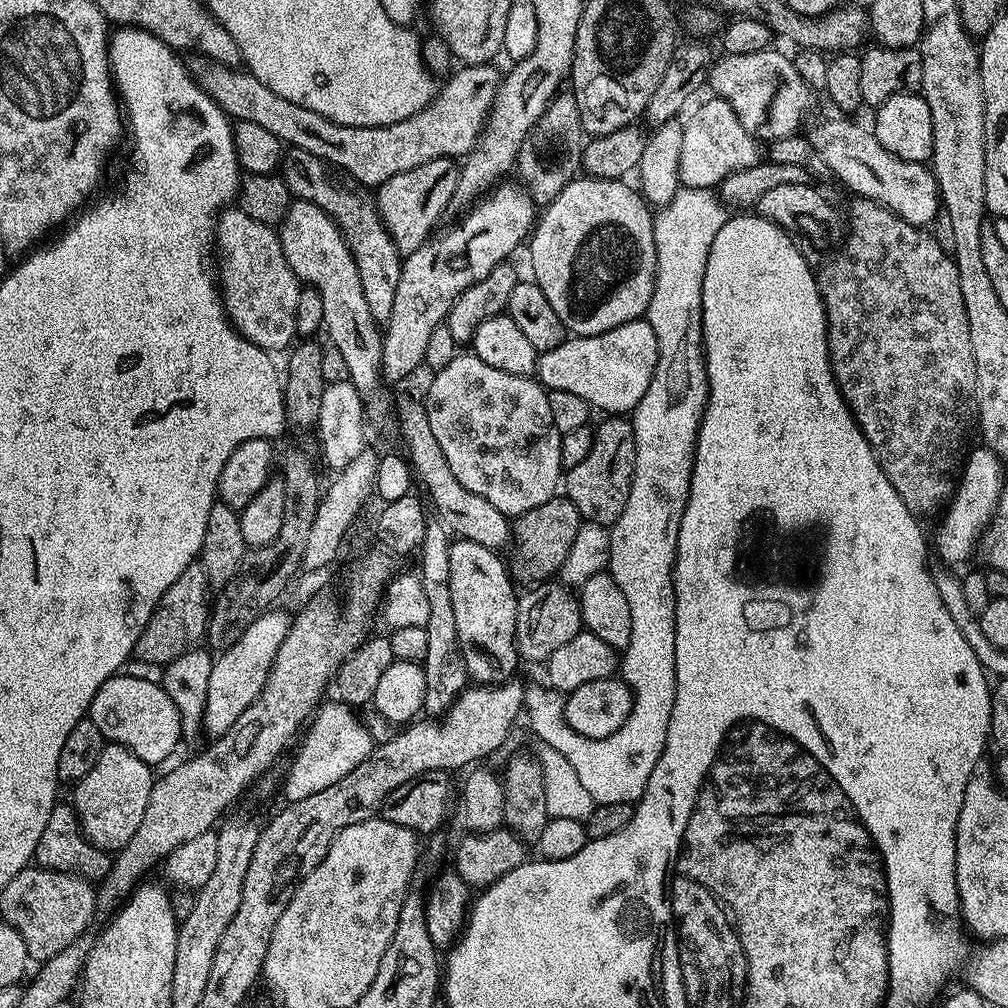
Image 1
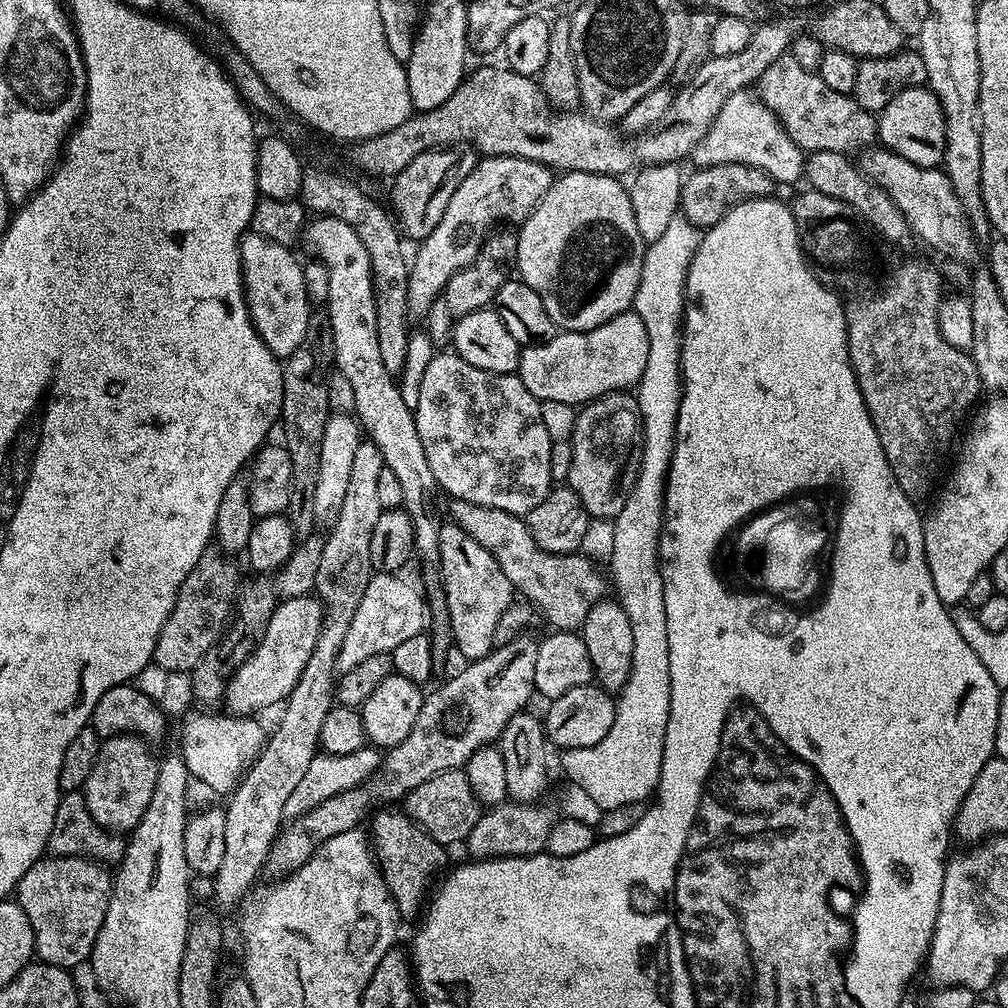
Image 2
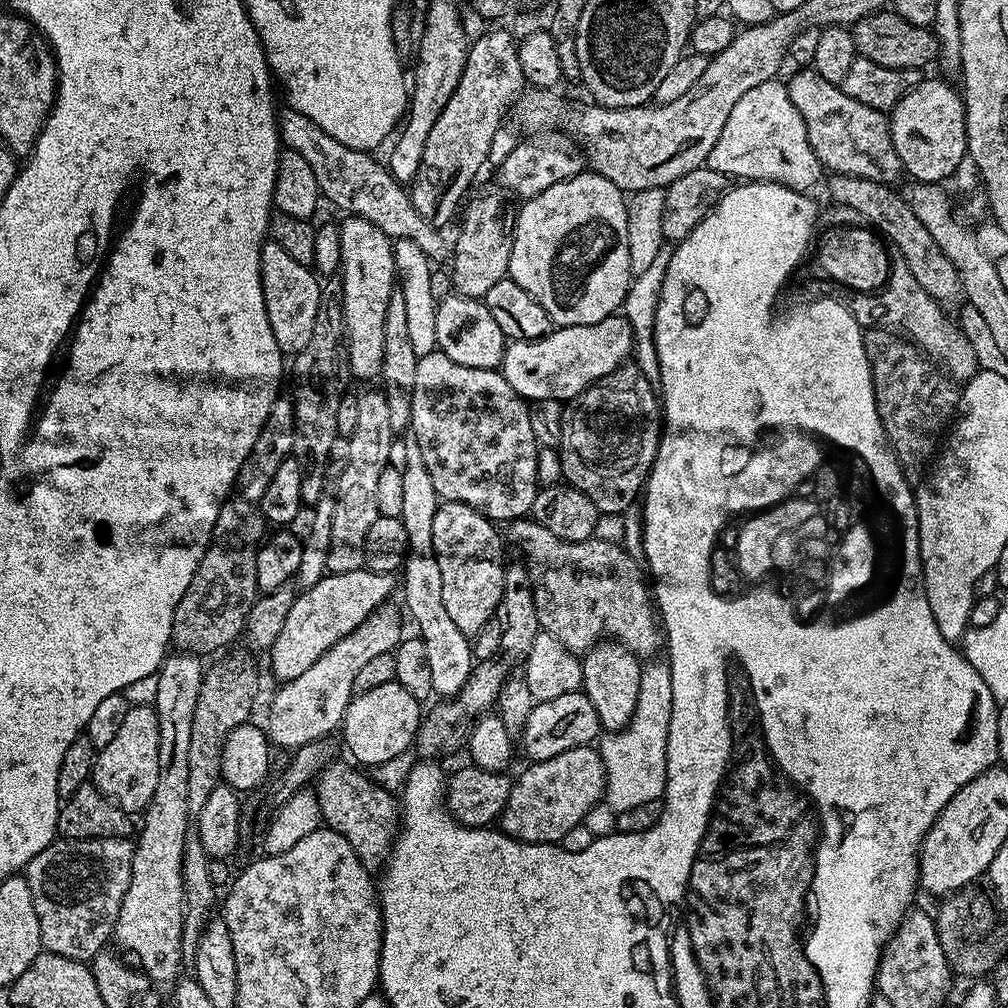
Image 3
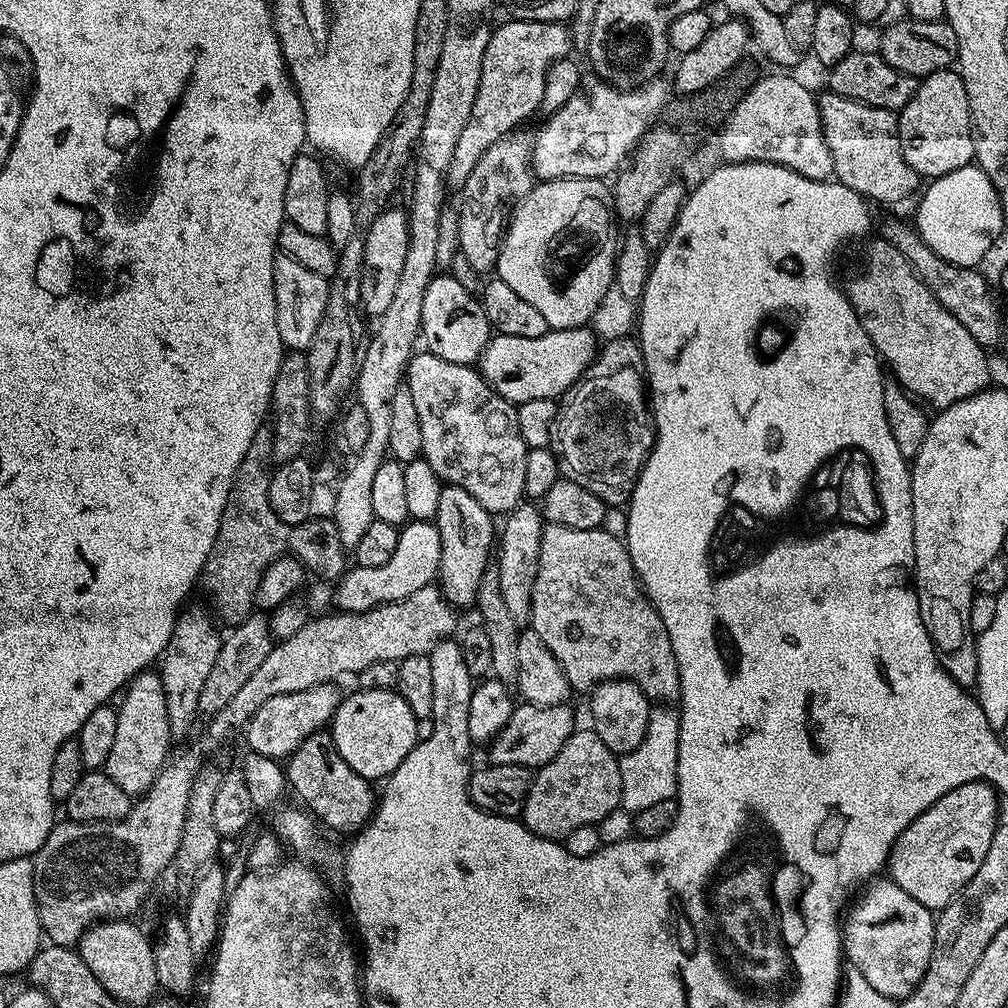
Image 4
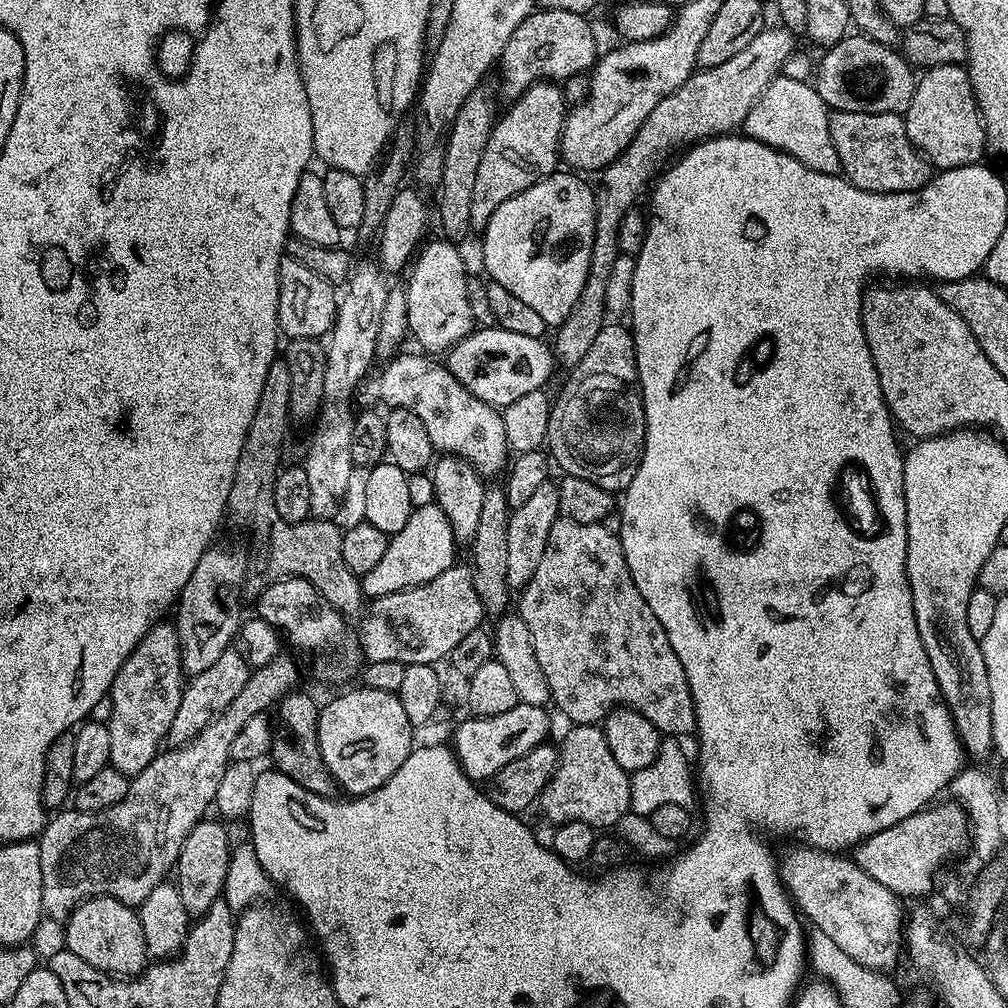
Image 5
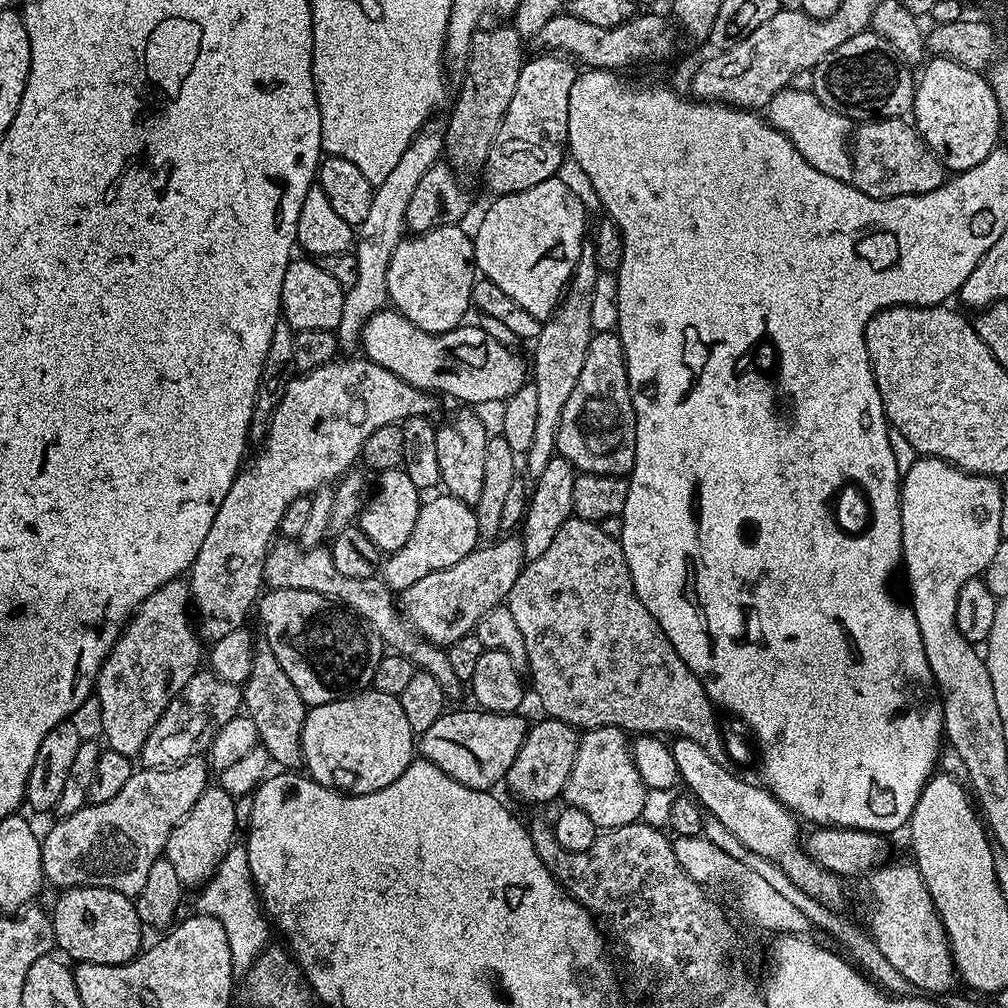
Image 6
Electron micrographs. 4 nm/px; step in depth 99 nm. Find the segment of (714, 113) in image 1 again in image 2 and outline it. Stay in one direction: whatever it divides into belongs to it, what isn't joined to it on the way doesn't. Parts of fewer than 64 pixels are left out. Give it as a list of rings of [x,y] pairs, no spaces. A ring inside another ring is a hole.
[[[752,90],[735,92],[726,98],[726,102],[722,102],[718,118],[714,118],[710,130],[702,142],[698,142],[694,153],[694,160],[701,168],[721,166],[723,163],[745,163],[764,171],[780,186],[792,184],[803,177],[805,159],[805,153],[790,138],[779,118]]]

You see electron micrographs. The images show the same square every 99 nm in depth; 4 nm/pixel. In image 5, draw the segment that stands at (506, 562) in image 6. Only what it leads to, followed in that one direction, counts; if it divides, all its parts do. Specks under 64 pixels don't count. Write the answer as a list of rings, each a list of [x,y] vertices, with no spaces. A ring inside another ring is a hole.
[[[454,566],[417,588],[375,597],[358,620],[358,639],[365,661],[433,666],[439,665],[439,660],[447,661],[454,646],[470,630],[481,627],[480,619],[486,616],[471,571],[460,567]]]

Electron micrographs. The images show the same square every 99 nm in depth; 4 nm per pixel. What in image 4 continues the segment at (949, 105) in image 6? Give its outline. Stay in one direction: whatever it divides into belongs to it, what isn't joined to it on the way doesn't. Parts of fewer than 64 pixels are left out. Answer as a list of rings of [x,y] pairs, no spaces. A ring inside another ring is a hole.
[[[945,70],[923,77],[917,83],[914,98],[901,108],[896,121],[906,162],[914,166],[921,178],[945,176],[973,163],[976,137],[966,98],[966,86],[959,71]]]

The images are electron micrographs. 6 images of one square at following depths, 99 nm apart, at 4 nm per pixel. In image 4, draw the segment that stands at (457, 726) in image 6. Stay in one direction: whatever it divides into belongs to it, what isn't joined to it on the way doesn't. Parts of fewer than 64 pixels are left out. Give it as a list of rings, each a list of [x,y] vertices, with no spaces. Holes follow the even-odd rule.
[[[524,702],[513,707],[510,718],[506,726],[500,731],[499,736],[495,736],[490,741],[492,748],[491,763],[494,764],[513,764],[538,770],[543,764],[548,764],[562,750],[565,742],[572,737],[573,732],[577,731],[578,724],[572,717],[571,707],[568,704],[558,706],[534,706]]]

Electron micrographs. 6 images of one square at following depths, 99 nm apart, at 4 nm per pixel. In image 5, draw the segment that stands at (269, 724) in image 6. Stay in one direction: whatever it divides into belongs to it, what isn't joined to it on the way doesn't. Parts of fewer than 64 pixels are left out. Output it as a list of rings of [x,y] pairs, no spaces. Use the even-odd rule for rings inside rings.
[[[293,690],[278,704],[280,710],[280,728],[275,729],[270,749],[270,760],[273,760],[275,771],[286,774],[286,778],[294,778],[306,790],[319,796],[333,795],[334,781],[330,770],[326,770],[326,762],[322,762],[322,754],[316,737],[316,723],[320,717],[320,708],[306,693]]]

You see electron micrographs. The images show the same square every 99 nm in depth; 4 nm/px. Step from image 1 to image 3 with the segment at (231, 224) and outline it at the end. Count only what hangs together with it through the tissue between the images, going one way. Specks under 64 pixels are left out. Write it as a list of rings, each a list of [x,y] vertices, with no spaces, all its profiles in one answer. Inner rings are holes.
[[[271,242],[265,243],[260,252],[260,269],[270,330],[274,330],[274,338],[281,352],[298,353],[304,349],[306,342],[310,342],[310,334],[314,330],[314,318],[320,305],[321,281],[309,265],[294,262],[294,258],[290,258],[290,254],[282,250],[282,246]]]

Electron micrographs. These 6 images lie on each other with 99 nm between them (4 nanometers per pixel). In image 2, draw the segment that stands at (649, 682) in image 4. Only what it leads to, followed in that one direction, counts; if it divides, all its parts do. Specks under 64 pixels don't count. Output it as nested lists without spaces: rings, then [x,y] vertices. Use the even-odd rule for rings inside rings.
[[[452,500],[449,505],[448,512],[452,515],[449,516],[451,523],[462,526],[462,530],[466,530],[466,534],[470,534],[470,538],[474,538],[474,542],[478,542],[478,546],[486,546],[486,550],[490,550],[490,554],[494,554],[494,562],[498,562],[498,566],[502,566],[502,574],[506,574],[506,578],[510,578],[513,589],[527,600],[539,615],[541,612],[552,623],[553,629],[579,629],[584,623],[586,614],[590,614],[592,607],[598,601],[605,599],[604,578],[606,582],[606,576],[605,573],[603,576],[596,569],[599,568],[597,561],[591,560],[583,554],[563,556],[542,550],[542,546],[538,546],[538,542],[534,542],[527,523],[521,517],[510,514],[506,510],[478,506],[474,502],[465,500]]]

